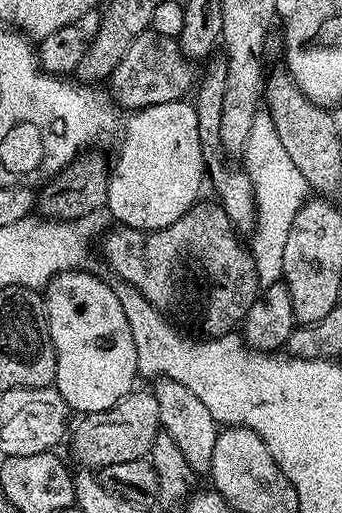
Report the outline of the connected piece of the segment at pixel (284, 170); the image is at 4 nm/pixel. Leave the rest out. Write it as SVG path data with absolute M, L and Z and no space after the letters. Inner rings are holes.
M260 112L256 120L252 120L252 132L248 132L244 157L244 168L254 185L258 213L258 223L254 225L248 249L254 256L259 281L264 284L280 282L284 272L284 244L288 241L288 232L292 232L292 220L296 220L296 212L300 212L306 203L308 187L304 176L300 176L296 164L292 164L288 157L284 144L280 144L276 124L268 113Z

